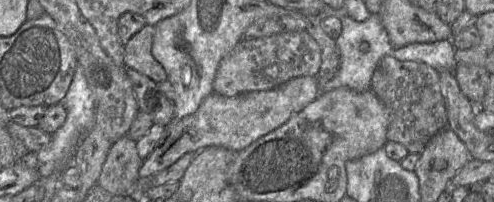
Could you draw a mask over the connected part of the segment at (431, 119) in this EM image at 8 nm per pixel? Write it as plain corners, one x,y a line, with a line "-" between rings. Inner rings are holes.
384,56
373,72
370,89
390,113
387,141
402,144
409,154
421,154
429,141
448,126
439,72
424,63
401,62
392,56

